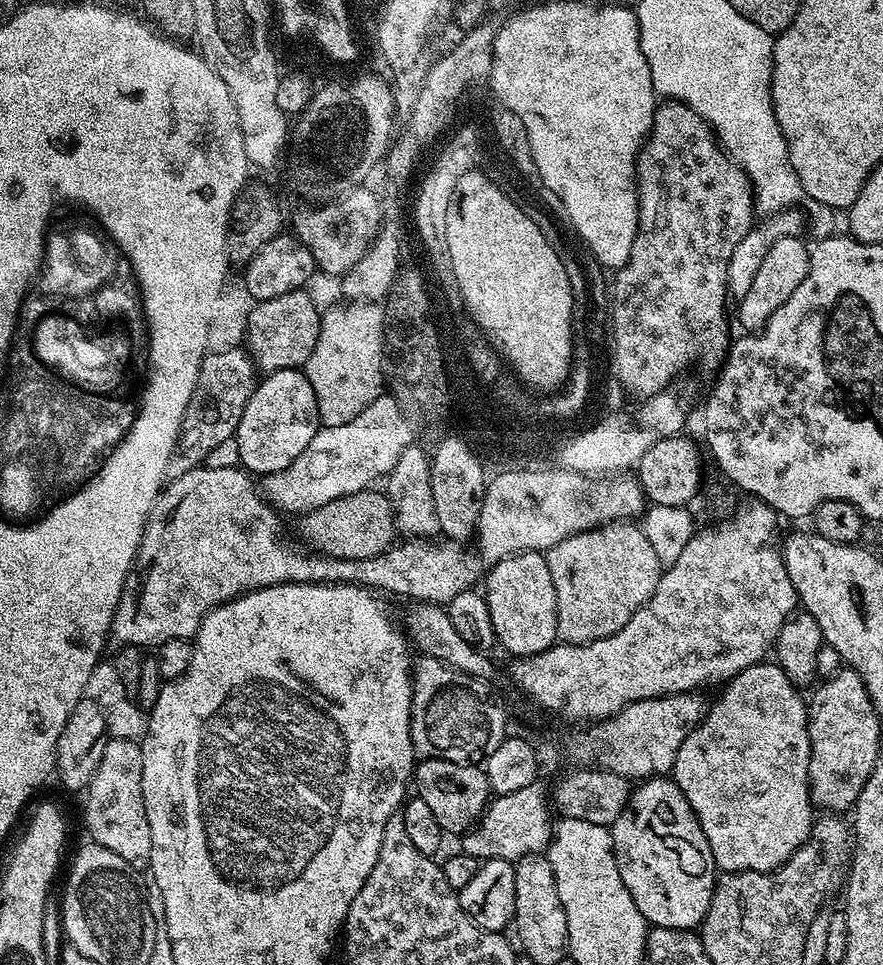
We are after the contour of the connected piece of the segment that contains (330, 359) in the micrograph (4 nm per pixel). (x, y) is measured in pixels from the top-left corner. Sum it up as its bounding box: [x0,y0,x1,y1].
[306,302,386,426]

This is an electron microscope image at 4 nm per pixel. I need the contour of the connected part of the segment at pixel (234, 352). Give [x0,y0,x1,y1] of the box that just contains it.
[178,347,258,454]

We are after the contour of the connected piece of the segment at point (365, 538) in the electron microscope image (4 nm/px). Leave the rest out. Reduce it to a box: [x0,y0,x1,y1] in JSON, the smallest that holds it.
[299,491,398,560]

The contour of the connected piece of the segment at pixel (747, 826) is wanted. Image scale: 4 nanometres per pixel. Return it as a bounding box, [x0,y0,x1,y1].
[670,662,814,873]

